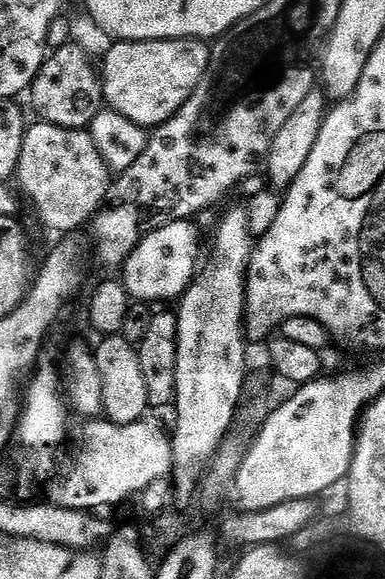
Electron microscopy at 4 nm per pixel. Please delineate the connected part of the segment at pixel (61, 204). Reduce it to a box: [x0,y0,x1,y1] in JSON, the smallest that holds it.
[16,123,110,233]

